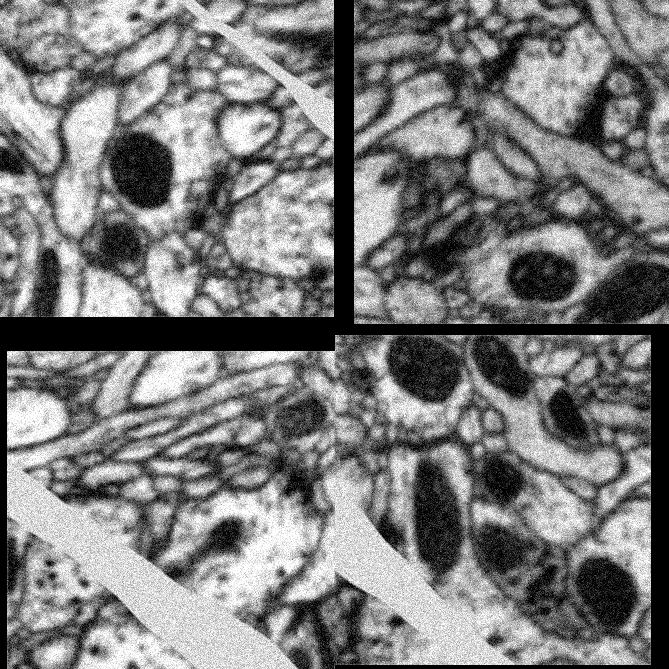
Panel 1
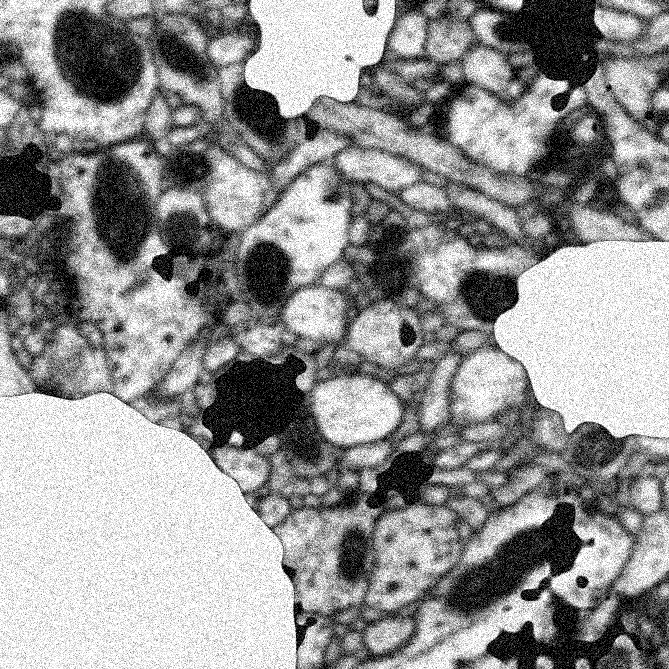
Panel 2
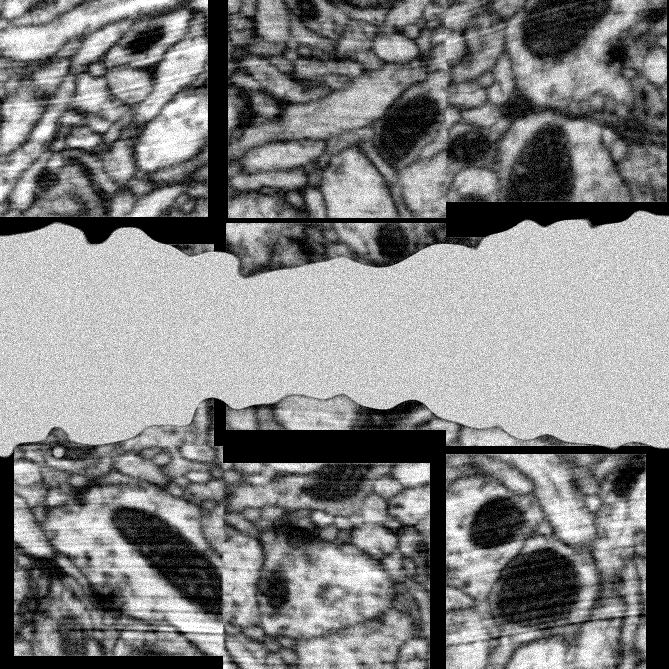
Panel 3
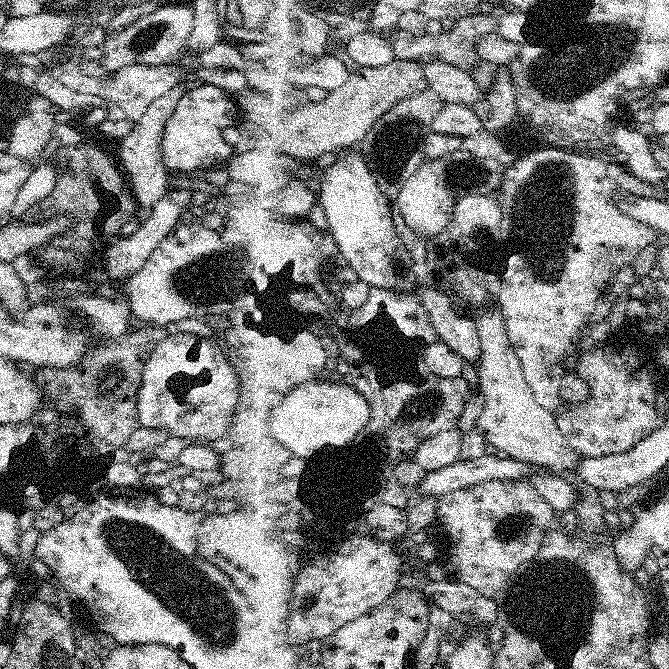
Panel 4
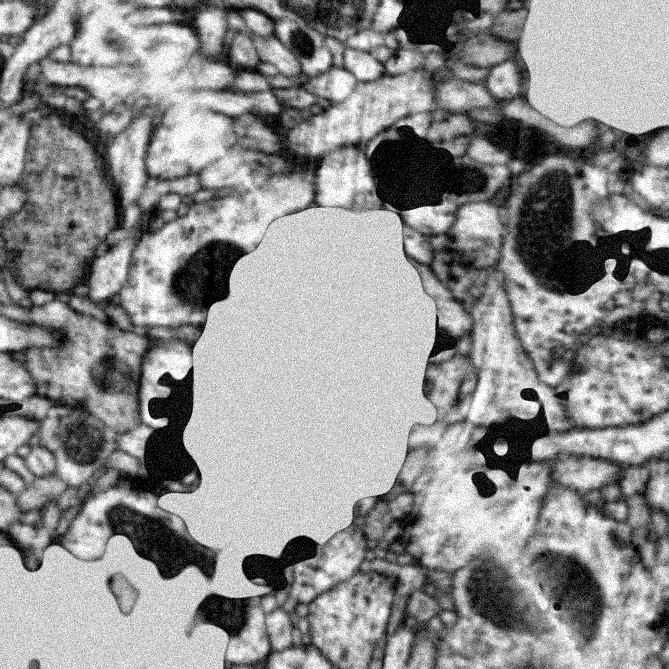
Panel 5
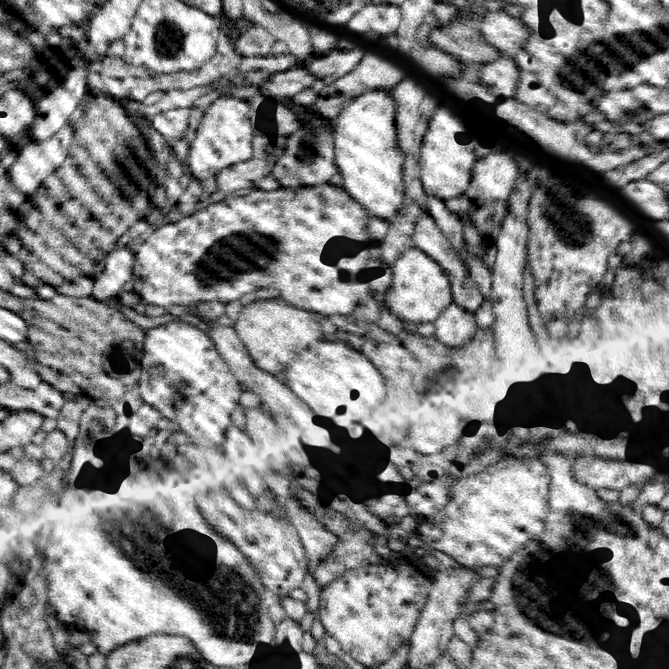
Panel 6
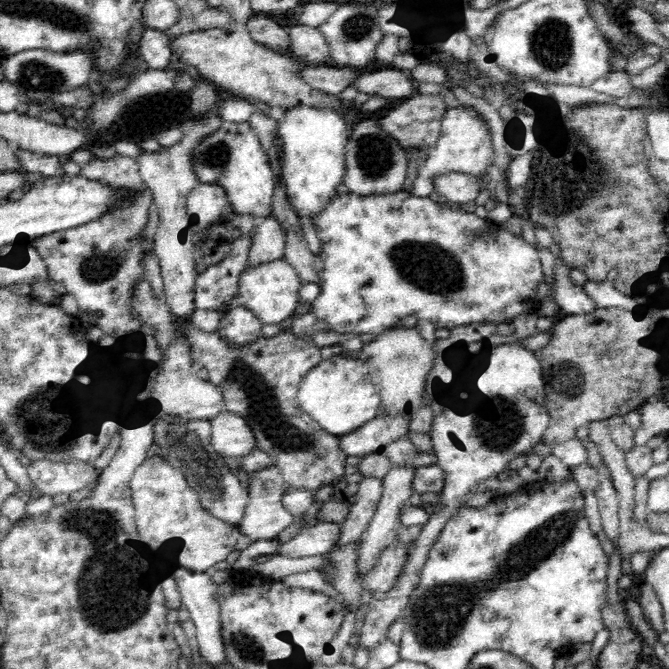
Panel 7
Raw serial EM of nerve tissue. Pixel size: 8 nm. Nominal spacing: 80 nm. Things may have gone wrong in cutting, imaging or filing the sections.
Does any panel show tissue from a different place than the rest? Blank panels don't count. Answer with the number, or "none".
none

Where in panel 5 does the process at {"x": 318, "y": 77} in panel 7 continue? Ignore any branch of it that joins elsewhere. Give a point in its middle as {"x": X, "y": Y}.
{"x": 297, "y": 98}

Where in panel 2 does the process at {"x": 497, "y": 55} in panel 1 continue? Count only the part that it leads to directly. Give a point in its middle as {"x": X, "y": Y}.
{"x": 390, "y": 82}

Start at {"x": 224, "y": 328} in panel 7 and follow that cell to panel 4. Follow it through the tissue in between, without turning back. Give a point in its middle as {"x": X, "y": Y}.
{"x": 439, "y": 358}

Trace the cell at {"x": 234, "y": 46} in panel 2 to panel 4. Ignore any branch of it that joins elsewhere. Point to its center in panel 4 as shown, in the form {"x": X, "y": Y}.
{"x": 455, "y": 86}

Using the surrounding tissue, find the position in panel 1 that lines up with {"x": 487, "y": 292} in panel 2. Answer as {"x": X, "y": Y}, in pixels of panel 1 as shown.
{"x": 525, "y": 268}

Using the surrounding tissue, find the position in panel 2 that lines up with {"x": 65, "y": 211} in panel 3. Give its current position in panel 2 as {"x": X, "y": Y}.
{"x": 589, "y": 213}

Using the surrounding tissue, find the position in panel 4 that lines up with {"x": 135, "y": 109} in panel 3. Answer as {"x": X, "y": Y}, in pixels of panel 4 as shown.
{"x": 151, "y": 102}

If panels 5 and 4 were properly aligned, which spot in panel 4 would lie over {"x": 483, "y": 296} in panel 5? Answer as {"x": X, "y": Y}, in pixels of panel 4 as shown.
{"x": 480, "y": 297}

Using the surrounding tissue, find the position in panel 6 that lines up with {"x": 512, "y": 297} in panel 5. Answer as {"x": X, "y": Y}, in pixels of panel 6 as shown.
{"x": 525, "y": 262}

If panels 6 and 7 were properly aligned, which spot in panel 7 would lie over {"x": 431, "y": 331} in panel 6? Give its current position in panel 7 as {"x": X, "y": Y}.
{"x": 263, "y": 335}

